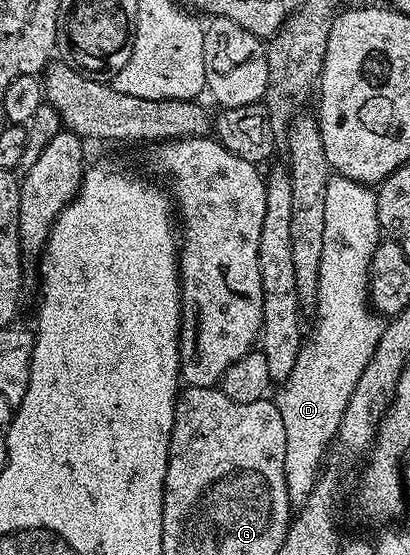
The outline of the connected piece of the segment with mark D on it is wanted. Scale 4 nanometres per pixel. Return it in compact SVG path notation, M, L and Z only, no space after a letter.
M331 176L325 194L325 243L321 243L321 275L313 310L315 330L312 333L310 330L297 355L297 363L293 363L293 371L289 371L289 379L282 381L278 386L279 394L273 397L285 422L285 483L289 503L295 511L305 507L313 491L315 479L321 472L321 462L337 435L337 427L341 427L345 407L349 407L349 395L353 395L353 387L357 387L361 371L365 371L369 359L373 359L373 351L377 351L377 343L383 334L384 318L372 310L367 295L373 251L380 240L376 190L348 177Z

